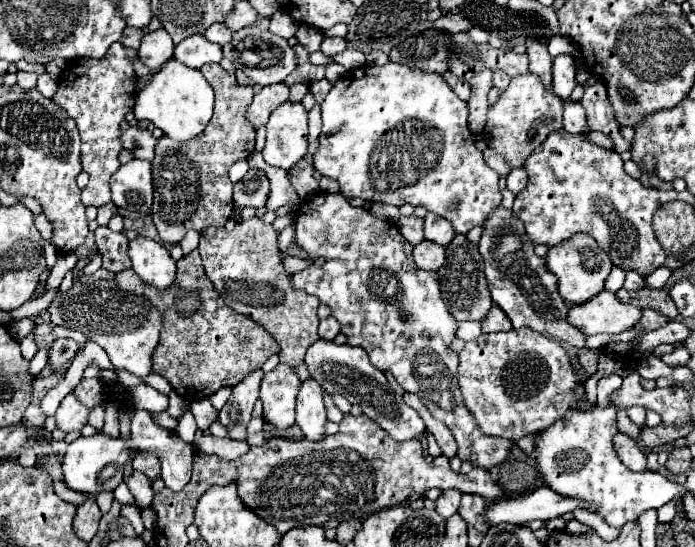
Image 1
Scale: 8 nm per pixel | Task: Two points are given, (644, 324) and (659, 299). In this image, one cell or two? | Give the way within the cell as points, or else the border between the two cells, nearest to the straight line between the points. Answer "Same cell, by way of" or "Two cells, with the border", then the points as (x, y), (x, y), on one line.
Two cells, with the border (642, 309), (656, 309), (657, 312), (660, 312), (661, 314), (663, 314), (663, 316), (667, 316), (667, 318), (670, 319)

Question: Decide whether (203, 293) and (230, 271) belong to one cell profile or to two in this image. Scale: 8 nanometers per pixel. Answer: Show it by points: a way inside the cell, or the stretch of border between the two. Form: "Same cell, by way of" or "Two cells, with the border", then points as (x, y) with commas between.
Two cells, with the border (198, 249), (205, 274), (213, 283), (214, 289), (219, 292), (221, 298), (235, 312), (249, 316), (255, 322)

